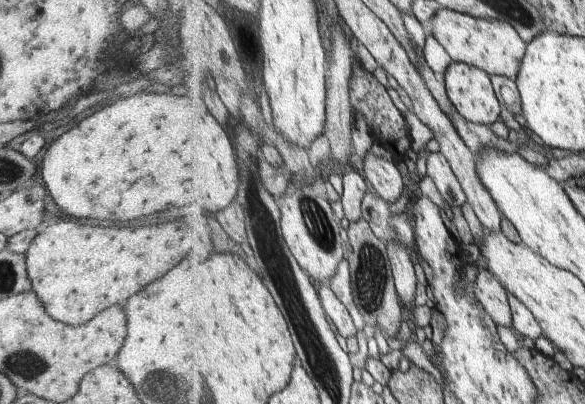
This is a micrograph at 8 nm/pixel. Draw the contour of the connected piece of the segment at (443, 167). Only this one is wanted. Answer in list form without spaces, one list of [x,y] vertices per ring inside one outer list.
[[[440,151],[428,156],[427,176],[432,179],[438,192],[450,207],[462,207],[467,203],[466,194],[448,162]]]

